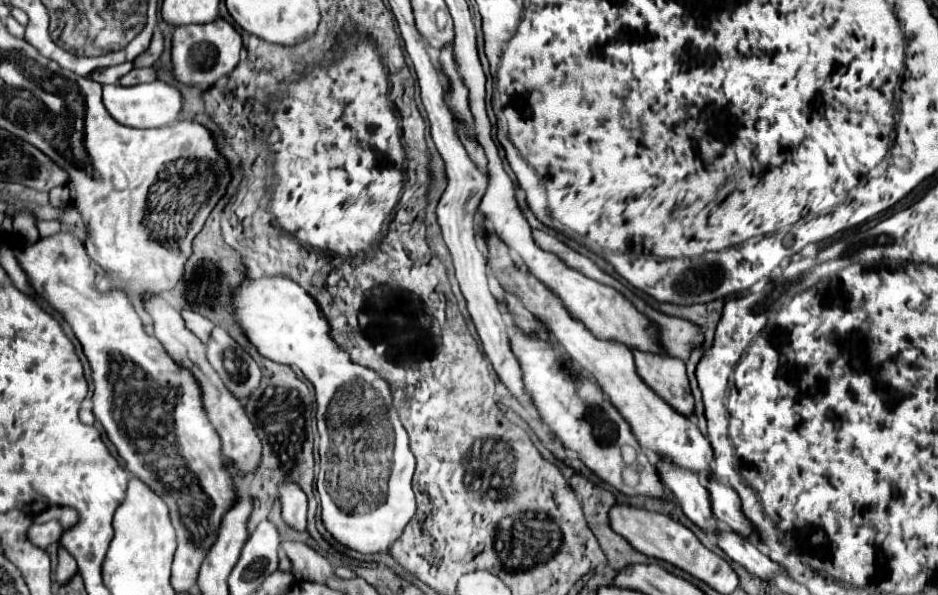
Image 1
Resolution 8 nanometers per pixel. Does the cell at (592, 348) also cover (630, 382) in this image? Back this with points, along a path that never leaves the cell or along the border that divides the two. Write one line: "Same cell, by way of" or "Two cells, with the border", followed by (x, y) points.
Same cell, by way of (611, 368)

